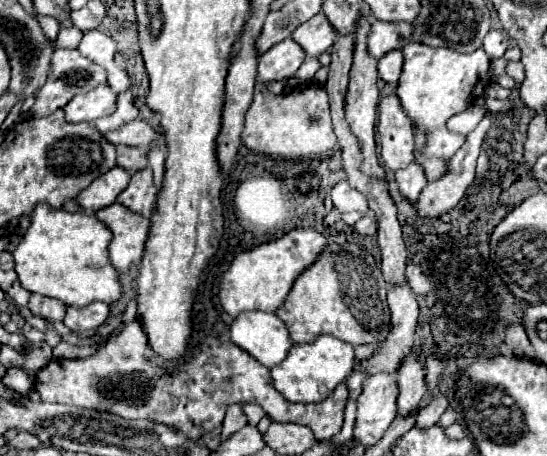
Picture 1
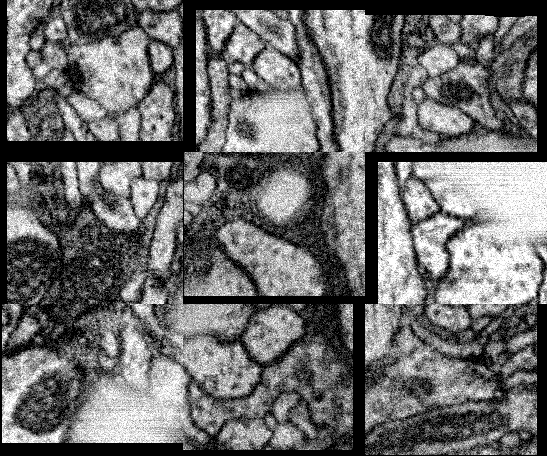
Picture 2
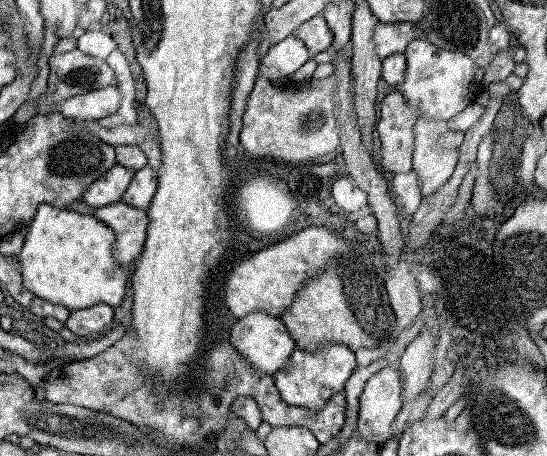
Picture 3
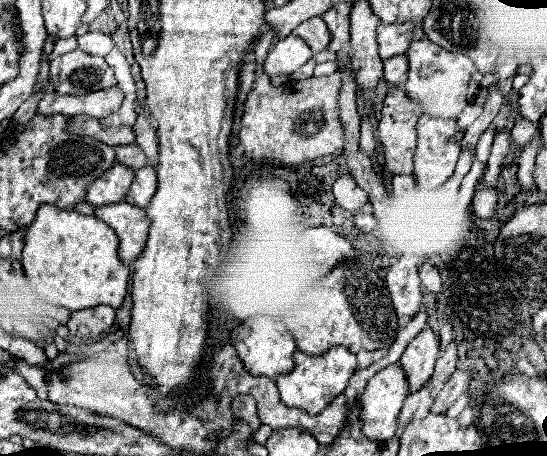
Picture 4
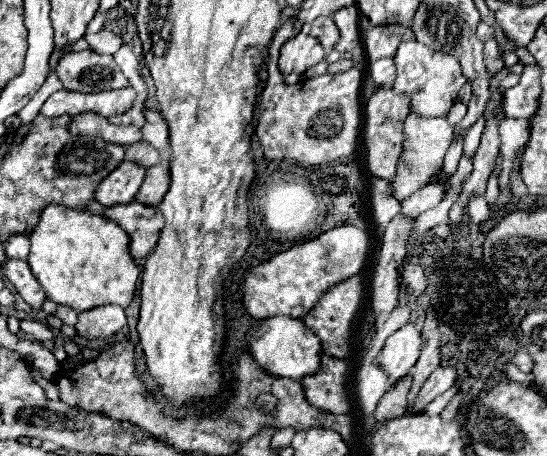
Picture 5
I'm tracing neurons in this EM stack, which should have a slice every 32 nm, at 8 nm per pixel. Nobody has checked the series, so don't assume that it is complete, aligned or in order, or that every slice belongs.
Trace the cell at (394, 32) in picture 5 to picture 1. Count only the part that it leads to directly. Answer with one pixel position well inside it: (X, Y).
(382, 37)

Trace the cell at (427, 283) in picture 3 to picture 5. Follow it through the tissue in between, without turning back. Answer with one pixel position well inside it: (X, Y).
(415, 274)

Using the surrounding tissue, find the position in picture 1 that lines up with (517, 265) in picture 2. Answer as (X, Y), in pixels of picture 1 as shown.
(41, 255)

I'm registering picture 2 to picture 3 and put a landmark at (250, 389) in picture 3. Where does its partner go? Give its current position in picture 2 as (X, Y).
(284, 383)

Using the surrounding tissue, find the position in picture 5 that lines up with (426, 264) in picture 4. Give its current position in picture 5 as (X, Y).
(406, 265)

